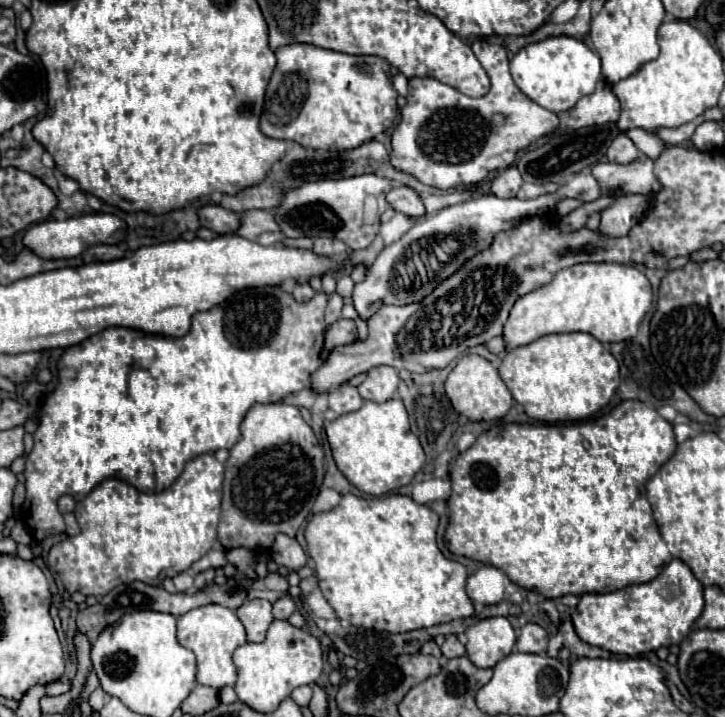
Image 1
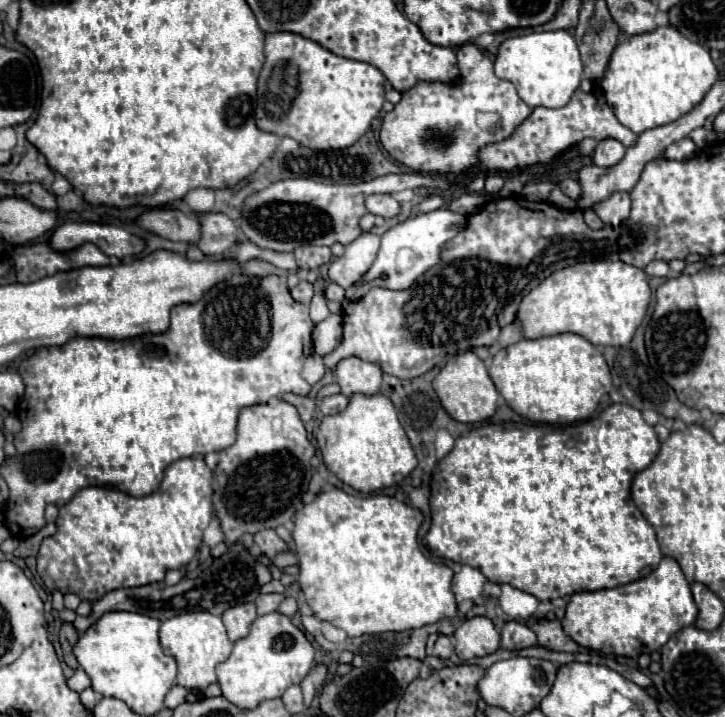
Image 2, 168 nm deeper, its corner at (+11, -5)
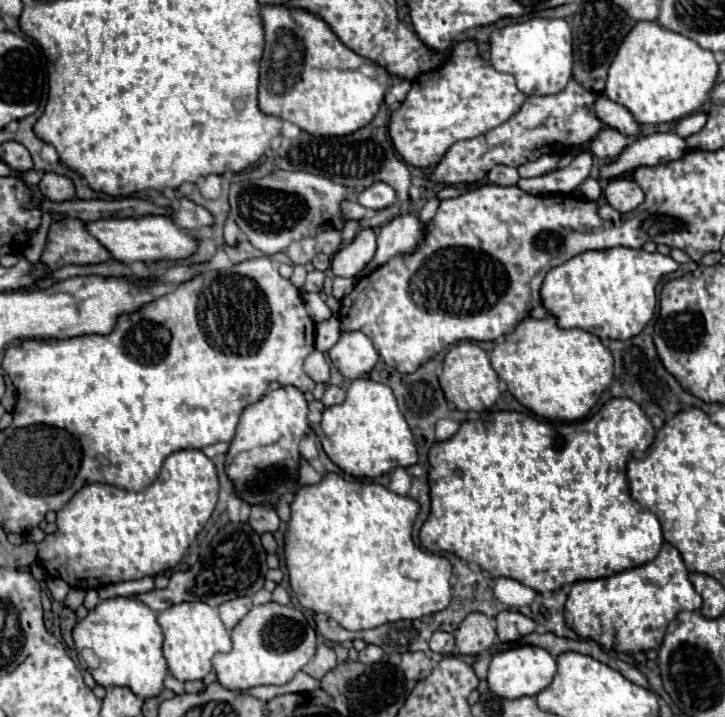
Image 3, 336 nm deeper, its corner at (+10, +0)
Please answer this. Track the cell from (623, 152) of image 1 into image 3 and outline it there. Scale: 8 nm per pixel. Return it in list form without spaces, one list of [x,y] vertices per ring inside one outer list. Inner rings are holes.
[[[603,127],[593,139],[591,139],[591,153],[599,159],[615,159],[625,147],[627,147],[629,139],[619,133],[617,129],[613,127]]]

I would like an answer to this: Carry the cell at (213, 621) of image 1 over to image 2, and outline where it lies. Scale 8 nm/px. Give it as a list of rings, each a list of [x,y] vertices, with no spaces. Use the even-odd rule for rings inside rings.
[[[184,612],[174,616],[172,620],[162,622],[160,626],[160,644],[164,652],[176,658],[178,662],[178,678],[176,684],[188,690],[206,690],[216,682],[216,664],[224,662],[232,652],[232,642],[226,634],[220,616],[212,616],[210,612]]]

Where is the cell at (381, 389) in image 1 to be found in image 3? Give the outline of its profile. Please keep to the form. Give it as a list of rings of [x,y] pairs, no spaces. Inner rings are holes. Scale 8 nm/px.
[[[341,331],[339,341],[329,349],[329,357],[345,379],[365,377],[379,359],[371,339],[361,331]]]

